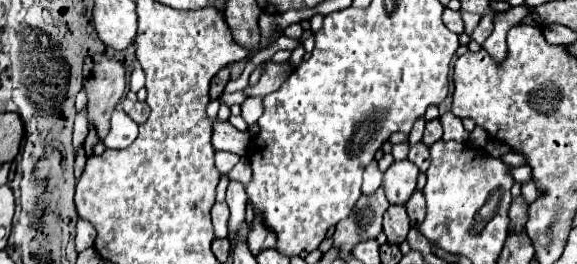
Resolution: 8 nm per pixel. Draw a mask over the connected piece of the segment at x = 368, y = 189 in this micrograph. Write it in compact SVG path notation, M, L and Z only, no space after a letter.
M373 160L363 172L363 194L373 194L381 186L381 172L377 168L377 160Z

